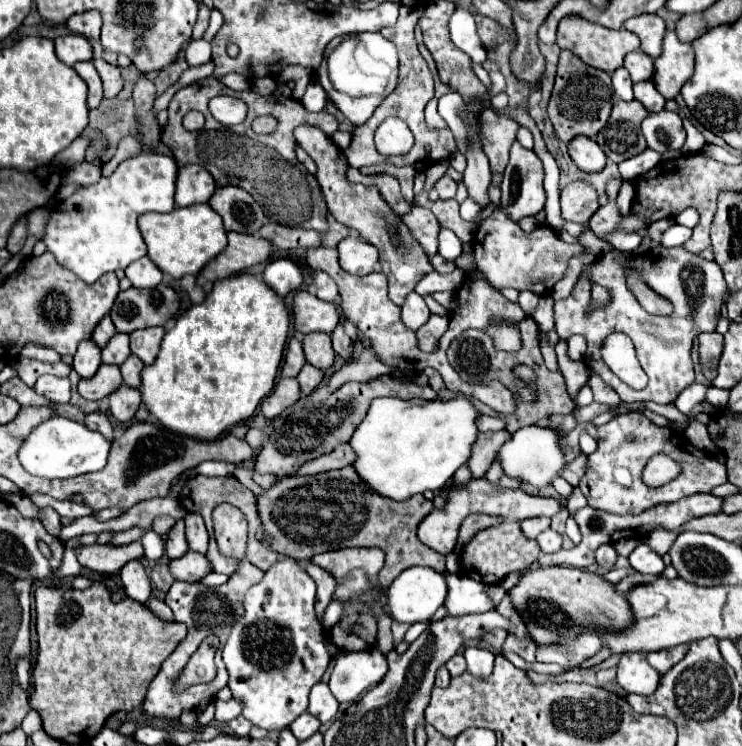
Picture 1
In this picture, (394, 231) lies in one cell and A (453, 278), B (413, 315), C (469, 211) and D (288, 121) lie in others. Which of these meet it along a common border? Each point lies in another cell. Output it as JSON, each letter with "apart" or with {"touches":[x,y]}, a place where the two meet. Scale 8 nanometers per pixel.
{"A":{"touches":[421,277]},"B":{"touches":[406,296]},"C":"apart","D":{"touches":[322,193]}}

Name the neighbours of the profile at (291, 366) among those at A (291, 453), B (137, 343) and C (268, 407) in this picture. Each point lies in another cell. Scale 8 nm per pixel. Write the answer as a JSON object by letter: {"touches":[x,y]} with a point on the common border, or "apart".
{"A":"apart","B":"apart","C":{"touches":[287,377]}}

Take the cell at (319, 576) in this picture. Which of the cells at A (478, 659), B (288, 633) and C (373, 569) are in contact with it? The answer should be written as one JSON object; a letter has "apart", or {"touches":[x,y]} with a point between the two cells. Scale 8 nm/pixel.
{"A":"apart","B":{"touches":[314,599]},"C":{"touches":[324,569]}}

